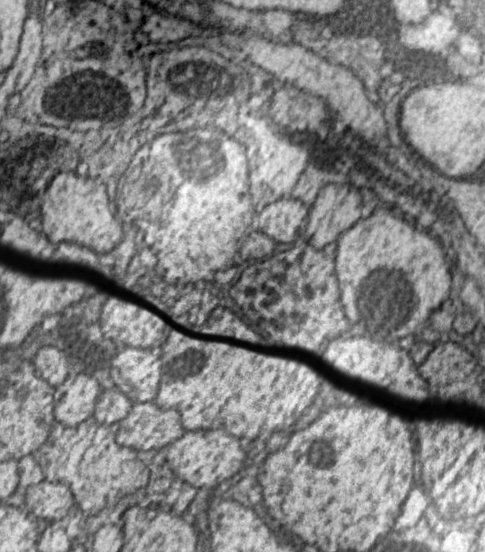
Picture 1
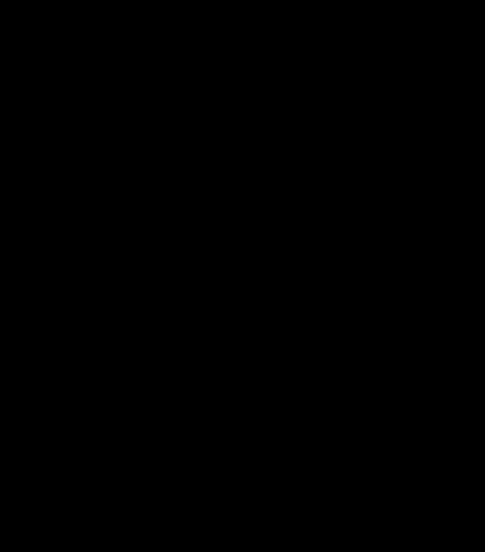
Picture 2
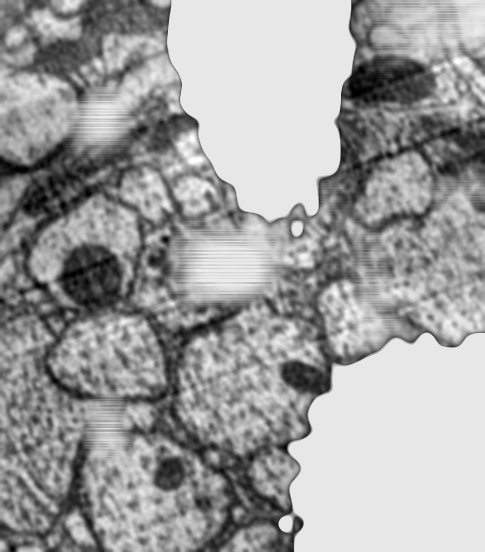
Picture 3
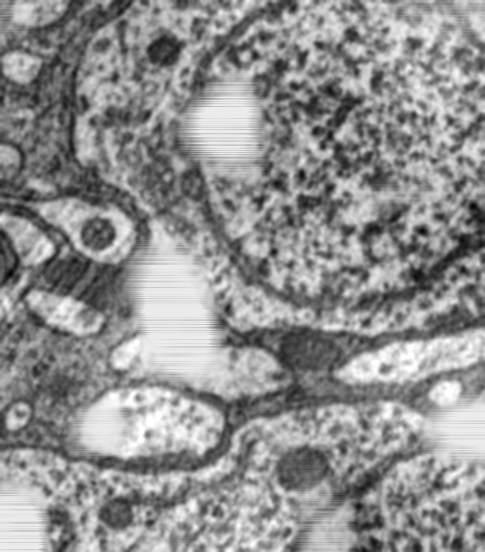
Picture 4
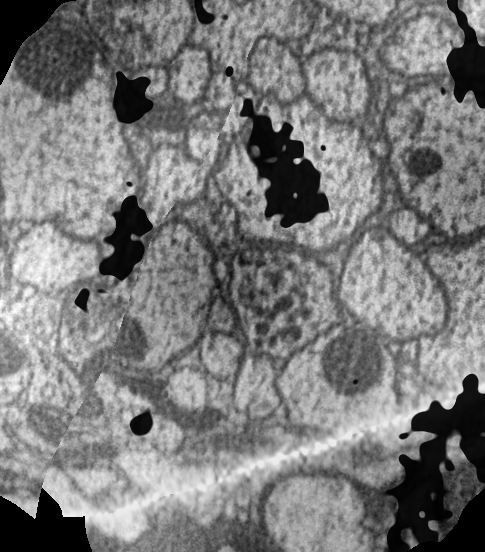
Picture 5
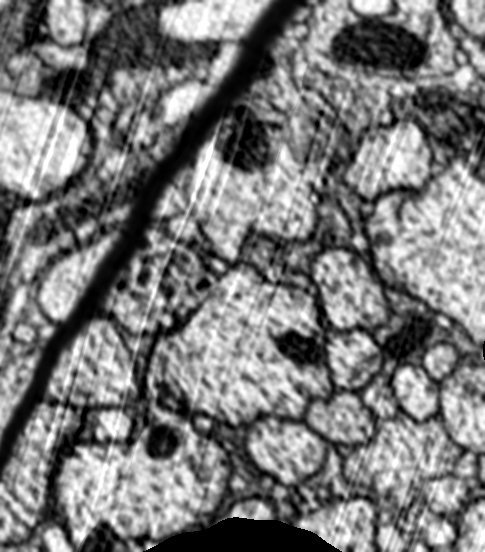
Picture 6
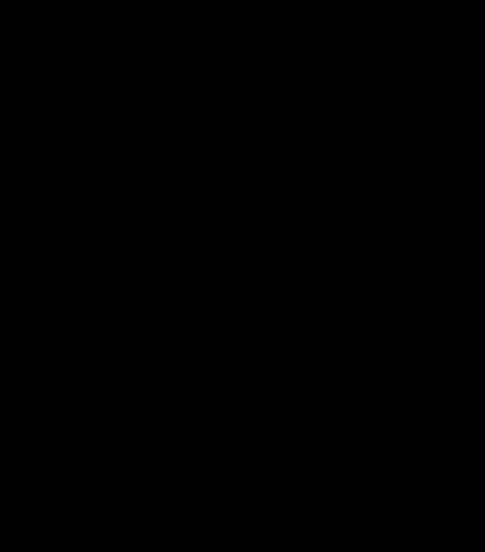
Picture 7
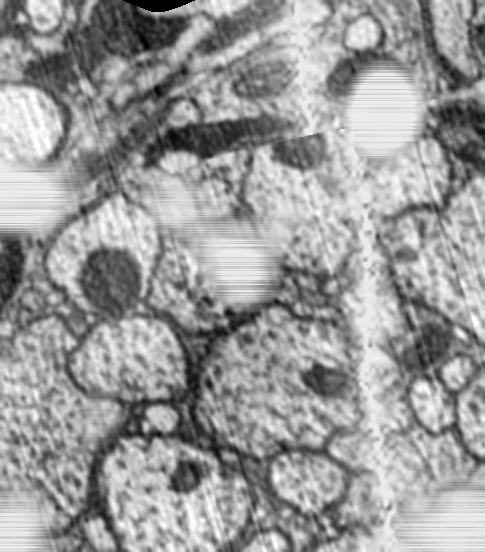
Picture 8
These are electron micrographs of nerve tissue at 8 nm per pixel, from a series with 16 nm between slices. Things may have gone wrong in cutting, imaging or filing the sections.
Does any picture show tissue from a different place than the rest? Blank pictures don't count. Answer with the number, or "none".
4

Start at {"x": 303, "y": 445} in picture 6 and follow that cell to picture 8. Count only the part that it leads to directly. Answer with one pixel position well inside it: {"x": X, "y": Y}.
{"x": 310, "y": 482}

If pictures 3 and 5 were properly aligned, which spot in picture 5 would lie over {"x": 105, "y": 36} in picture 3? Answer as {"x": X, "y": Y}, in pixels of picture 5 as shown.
{"x": 205, "y": 528}

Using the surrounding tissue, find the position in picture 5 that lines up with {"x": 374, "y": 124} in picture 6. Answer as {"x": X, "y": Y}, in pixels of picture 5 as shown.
{"x": 41, "y": 293}

